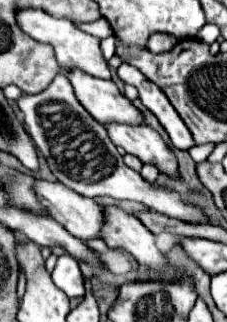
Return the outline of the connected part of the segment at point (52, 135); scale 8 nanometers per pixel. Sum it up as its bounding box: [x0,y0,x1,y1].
[17,73,209,223]

